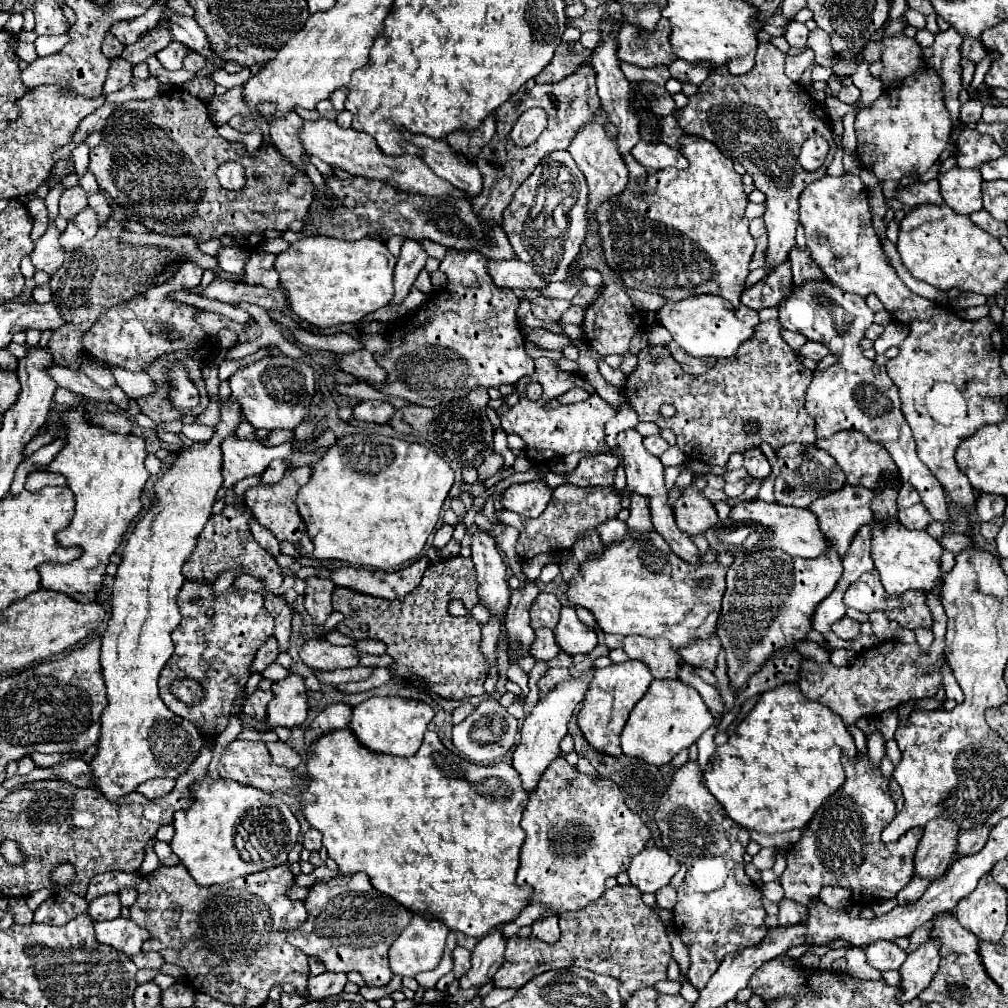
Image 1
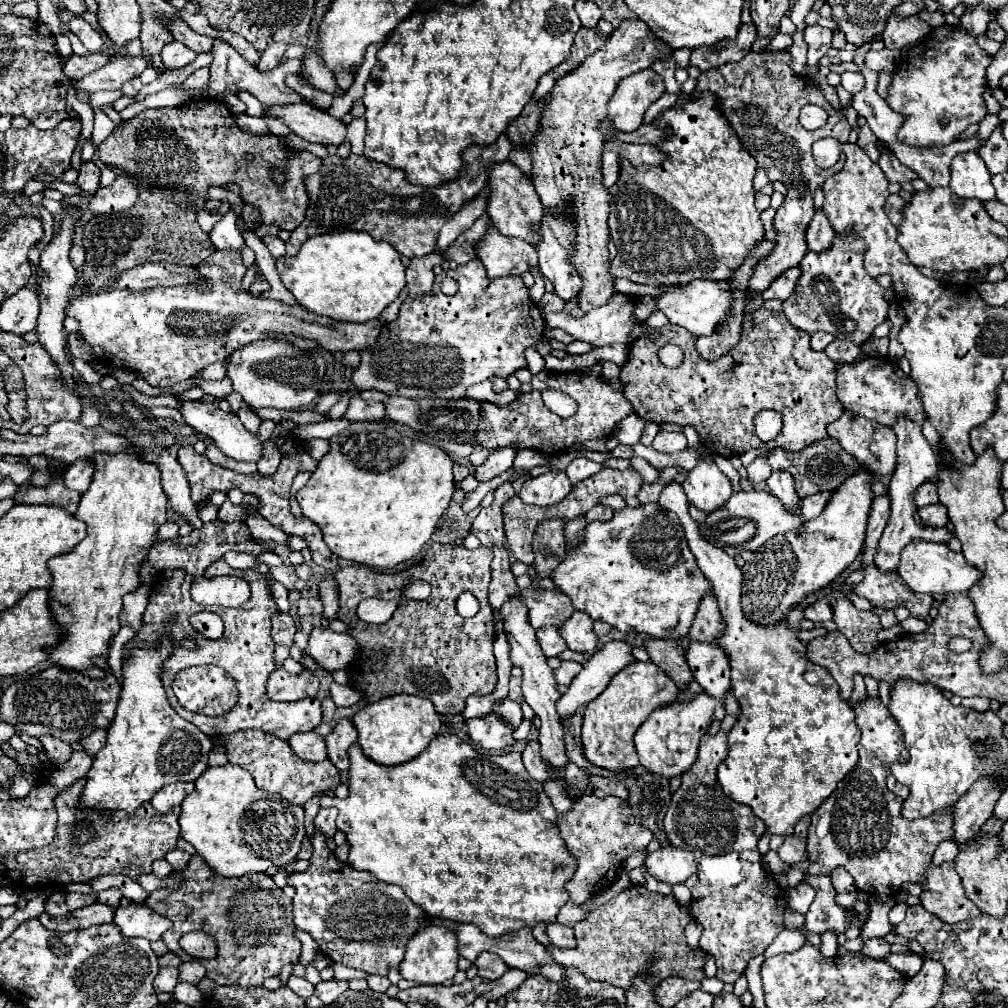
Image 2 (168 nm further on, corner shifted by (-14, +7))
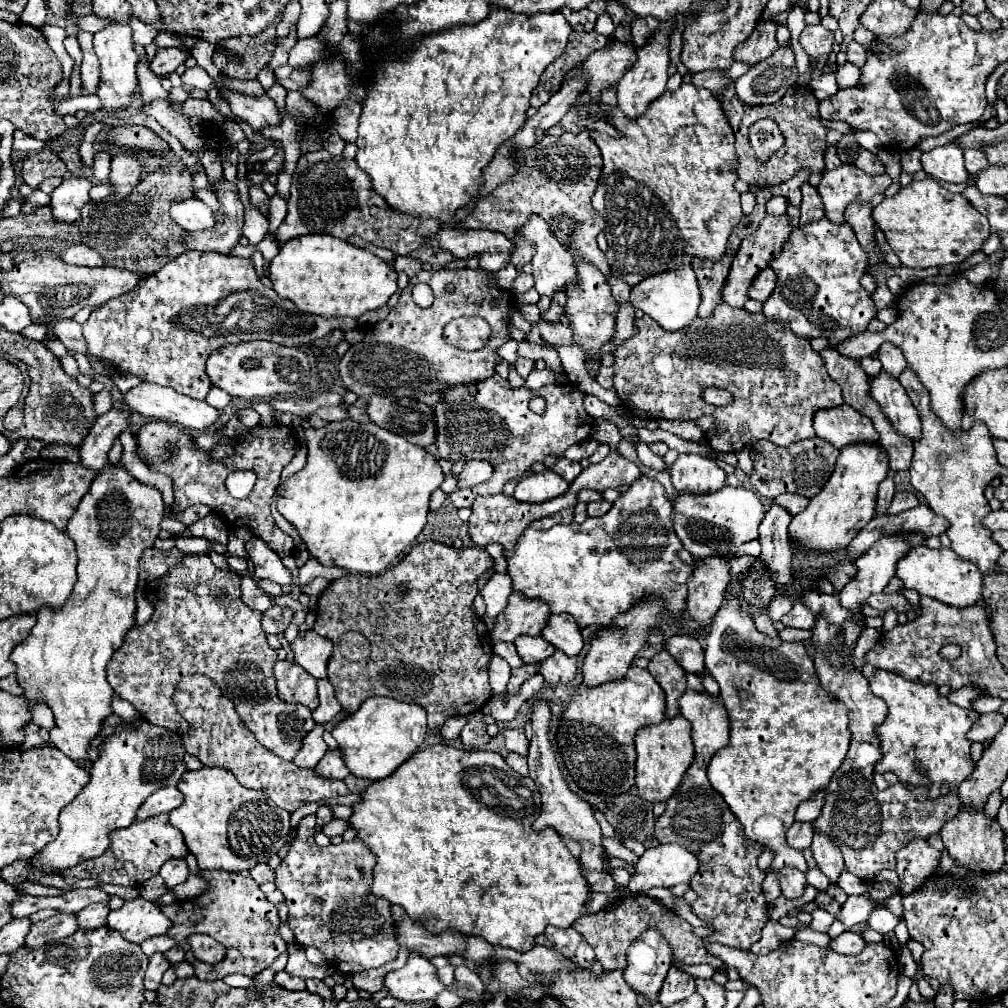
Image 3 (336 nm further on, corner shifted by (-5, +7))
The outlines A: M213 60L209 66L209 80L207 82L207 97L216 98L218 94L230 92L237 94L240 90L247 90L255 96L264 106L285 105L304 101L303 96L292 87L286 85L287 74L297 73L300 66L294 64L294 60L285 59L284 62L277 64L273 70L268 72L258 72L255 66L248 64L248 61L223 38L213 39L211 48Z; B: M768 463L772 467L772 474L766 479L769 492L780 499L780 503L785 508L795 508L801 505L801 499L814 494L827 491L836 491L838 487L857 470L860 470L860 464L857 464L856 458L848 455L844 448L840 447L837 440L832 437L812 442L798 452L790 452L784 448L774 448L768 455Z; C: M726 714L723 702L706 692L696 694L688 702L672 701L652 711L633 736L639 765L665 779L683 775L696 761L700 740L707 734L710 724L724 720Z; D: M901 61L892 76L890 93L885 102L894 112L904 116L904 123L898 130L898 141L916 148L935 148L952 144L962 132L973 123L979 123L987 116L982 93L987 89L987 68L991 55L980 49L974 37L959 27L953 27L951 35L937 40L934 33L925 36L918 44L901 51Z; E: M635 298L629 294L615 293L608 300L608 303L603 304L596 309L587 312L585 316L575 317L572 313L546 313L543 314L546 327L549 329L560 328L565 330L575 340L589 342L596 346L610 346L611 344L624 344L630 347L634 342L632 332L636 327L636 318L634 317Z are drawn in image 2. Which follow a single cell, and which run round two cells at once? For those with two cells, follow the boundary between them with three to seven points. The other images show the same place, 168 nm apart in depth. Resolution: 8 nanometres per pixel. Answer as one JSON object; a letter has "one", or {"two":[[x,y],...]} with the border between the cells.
{"A":"one","B":{"two":[[773,471],[787,471],[792,477],[795,493],[801,498]]},"C":"one","D":"one","E":"one"}

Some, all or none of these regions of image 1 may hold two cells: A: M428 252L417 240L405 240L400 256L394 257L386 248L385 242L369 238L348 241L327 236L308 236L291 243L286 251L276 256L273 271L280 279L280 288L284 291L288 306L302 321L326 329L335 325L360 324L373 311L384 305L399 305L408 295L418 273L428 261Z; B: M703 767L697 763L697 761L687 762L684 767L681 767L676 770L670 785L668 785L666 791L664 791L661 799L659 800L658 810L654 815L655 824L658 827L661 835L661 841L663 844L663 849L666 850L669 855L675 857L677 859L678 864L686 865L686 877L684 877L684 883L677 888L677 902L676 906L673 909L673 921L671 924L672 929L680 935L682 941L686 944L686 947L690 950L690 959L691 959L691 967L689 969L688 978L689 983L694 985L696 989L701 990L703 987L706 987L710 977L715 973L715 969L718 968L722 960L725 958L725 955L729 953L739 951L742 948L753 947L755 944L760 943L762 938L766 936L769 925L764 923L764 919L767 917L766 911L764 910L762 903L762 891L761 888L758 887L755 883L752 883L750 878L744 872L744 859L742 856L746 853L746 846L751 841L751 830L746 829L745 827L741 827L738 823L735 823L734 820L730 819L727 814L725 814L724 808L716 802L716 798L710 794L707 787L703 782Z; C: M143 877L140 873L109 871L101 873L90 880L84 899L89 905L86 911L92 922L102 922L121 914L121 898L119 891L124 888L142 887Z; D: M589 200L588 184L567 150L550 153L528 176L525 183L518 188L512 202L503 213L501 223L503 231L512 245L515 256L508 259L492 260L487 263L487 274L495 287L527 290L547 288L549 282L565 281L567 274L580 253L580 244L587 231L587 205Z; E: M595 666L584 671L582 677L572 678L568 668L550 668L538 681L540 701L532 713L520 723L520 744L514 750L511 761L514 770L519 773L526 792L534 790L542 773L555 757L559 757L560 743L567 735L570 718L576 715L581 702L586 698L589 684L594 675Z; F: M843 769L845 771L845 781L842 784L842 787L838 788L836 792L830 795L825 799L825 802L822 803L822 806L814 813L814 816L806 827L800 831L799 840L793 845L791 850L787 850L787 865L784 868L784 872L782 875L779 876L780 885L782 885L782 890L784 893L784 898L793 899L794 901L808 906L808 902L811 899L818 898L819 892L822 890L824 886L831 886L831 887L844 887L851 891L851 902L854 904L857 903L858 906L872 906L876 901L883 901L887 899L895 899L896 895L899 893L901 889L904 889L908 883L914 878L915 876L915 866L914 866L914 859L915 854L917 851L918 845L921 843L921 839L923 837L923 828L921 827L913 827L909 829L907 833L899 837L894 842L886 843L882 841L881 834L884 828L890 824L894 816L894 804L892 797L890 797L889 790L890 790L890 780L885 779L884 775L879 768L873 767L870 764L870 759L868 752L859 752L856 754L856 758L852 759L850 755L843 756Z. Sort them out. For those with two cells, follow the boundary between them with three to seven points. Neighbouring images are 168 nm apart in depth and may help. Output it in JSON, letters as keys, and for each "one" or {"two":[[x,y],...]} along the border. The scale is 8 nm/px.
{"A":{"two":[[397,259],[393,269],[392,284],[394,292],[391,303]]},"B":"one","C":{"two":[[118,893],[114,892],[97,896],[89,904]]},"D":{"two":[[515,256],[527,262],[548,282]]},"E":{"two":[[571,678],[558,682],[540,699]]},"F":"one"}

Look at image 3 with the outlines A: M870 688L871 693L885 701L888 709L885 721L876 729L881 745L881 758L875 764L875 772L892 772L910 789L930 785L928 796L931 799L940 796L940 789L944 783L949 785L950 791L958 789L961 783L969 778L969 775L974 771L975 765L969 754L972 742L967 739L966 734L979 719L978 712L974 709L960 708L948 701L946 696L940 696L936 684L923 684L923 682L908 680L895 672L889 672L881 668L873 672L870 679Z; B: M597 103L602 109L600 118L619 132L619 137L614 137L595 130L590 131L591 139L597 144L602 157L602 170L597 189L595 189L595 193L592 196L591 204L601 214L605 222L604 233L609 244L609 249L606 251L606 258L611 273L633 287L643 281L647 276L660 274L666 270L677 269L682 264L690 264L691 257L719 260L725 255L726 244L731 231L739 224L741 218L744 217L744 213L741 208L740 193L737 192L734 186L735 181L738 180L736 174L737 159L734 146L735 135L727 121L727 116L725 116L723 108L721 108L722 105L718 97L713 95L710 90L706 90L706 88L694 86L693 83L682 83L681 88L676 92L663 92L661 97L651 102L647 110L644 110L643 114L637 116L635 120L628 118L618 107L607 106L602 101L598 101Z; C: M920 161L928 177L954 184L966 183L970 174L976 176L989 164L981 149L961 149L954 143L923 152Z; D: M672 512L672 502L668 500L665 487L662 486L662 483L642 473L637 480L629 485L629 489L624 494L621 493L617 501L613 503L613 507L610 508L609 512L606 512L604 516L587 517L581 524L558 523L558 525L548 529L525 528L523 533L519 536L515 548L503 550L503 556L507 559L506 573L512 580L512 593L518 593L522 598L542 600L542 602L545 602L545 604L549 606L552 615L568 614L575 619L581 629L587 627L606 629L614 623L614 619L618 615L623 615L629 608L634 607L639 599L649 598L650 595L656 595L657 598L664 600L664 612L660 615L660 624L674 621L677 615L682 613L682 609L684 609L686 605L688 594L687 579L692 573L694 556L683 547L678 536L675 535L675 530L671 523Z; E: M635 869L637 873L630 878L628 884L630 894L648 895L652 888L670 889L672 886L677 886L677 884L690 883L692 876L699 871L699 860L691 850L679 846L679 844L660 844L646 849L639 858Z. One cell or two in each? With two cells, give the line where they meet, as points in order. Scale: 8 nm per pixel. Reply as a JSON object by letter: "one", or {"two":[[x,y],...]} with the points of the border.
{"A":"one","B":"one","C":{"two":[[964,149],[962,152],[963,163],[966,170],[970,173]]},"D":"one","E":"one"}

